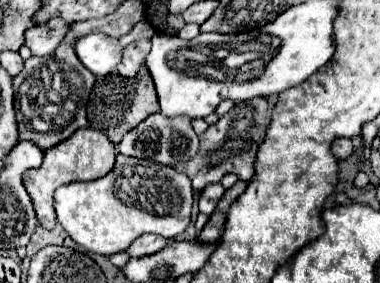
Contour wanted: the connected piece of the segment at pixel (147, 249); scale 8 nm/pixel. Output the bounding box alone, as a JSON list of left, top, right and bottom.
[127,234,167,258]

